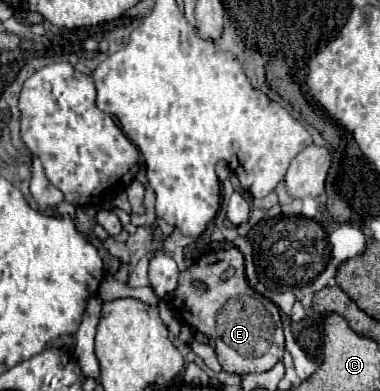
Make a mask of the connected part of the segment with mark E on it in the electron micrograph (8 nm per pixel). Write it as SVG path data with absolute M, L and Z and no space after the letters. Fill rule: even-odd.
M236 247L224 249L224 251L210 251L204 253L192 267L180 273L180 281L176 291L170 295L170 307L194 329L198 329L202 335L210 335L210 339L218 345L218 359L226 373L260 373L272 369L284 355L284 327L280 309L260 293L256 293L244 273L244 257ZM202 279L208 285L208 291L198 291L192 281Z

